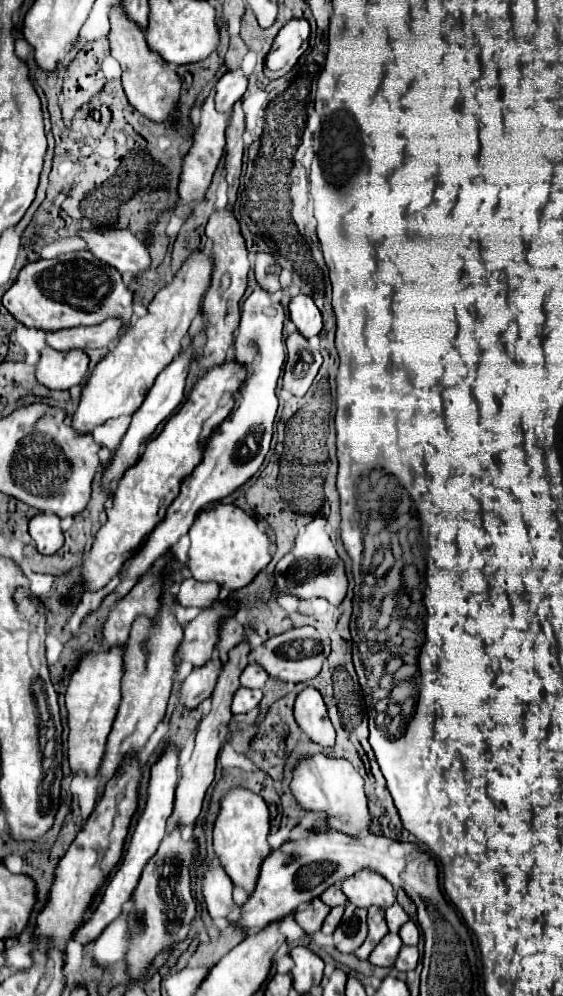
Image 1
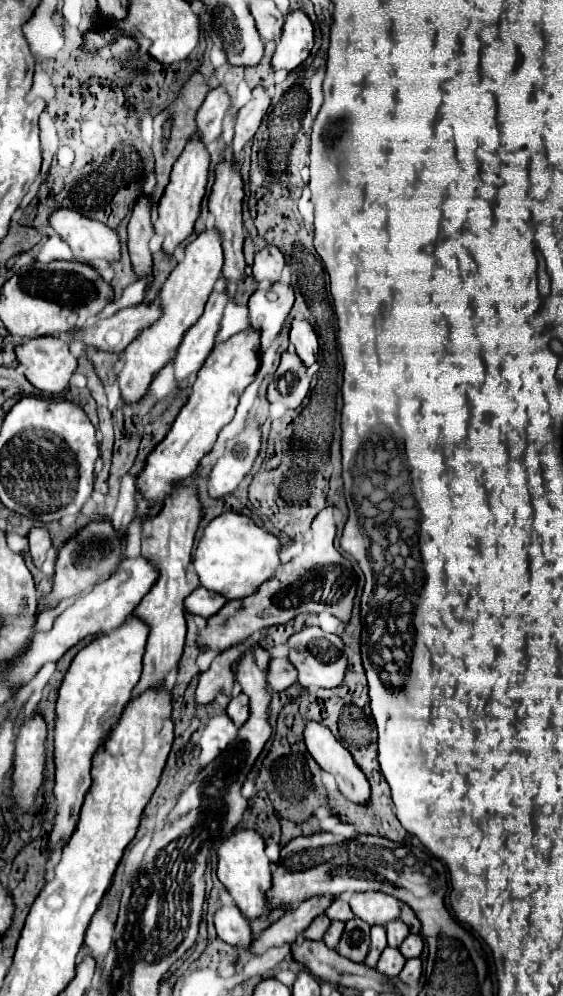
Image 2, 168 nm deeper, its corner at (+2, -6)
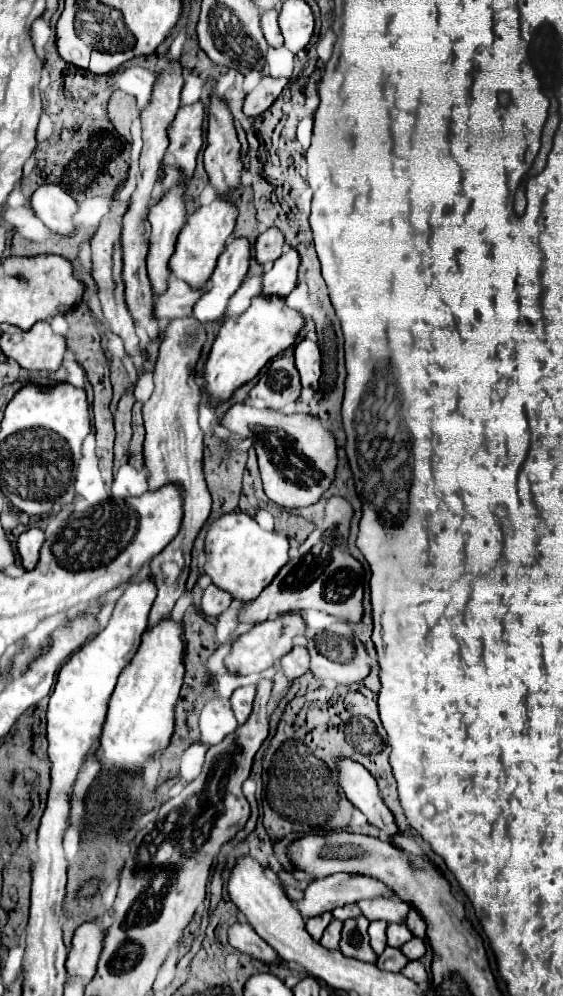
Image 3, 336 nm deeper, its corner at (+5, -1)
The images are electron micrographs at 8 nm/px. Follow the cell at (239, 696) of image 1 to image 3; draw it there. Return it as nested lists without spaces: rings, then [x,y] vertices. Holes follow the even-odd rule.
[[[243,686],[243,688],[237,688],[233,692],[233,712],[235,712],[235,718],[239,724],[245,724],[245,720],[249,718],[251,710],[253,710],[253,698],[255,698],[255,686]]]

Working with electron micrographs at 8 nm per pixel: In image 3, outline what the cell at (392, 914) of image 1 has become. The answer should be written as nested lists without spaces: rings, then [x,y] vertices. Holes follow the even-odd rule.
[[[389,924],[387,926],[387,944],[393,948],[401,948],[405,942],[409,942],[413,934],[405,924]]]

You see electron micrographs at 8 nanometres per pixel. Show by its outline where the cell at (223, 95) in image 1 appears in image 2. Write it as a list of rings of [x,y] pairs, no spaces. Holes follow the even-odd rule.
[[[216,87],[206,95],[198,111],[198,131],[202,133],[204,143],[210,143],[212,139],[222,135],[222,123],[228,109],[230,109],[230,95],[226,93],[226,89]]]

